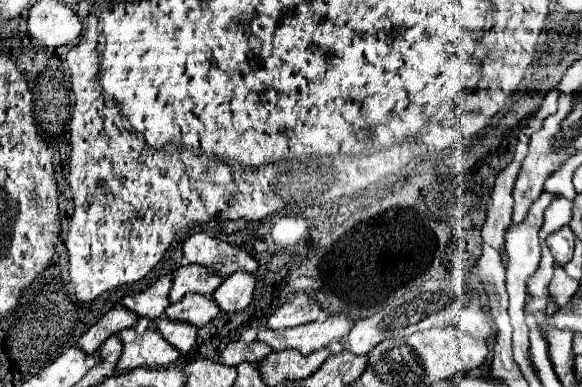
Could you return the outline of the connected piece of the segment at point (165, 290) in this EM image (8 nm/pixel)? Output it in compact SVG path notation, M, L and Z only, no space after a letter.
M167 274L167 276L159 278L155 282L155 286L151 286L149 290L145 290L141 294L135 294L135 296L125 296L121 300L121 306L133 310L141 318L157 320L165 312L165 308L171 304L169 302L171 284L173 284L173 274Z

